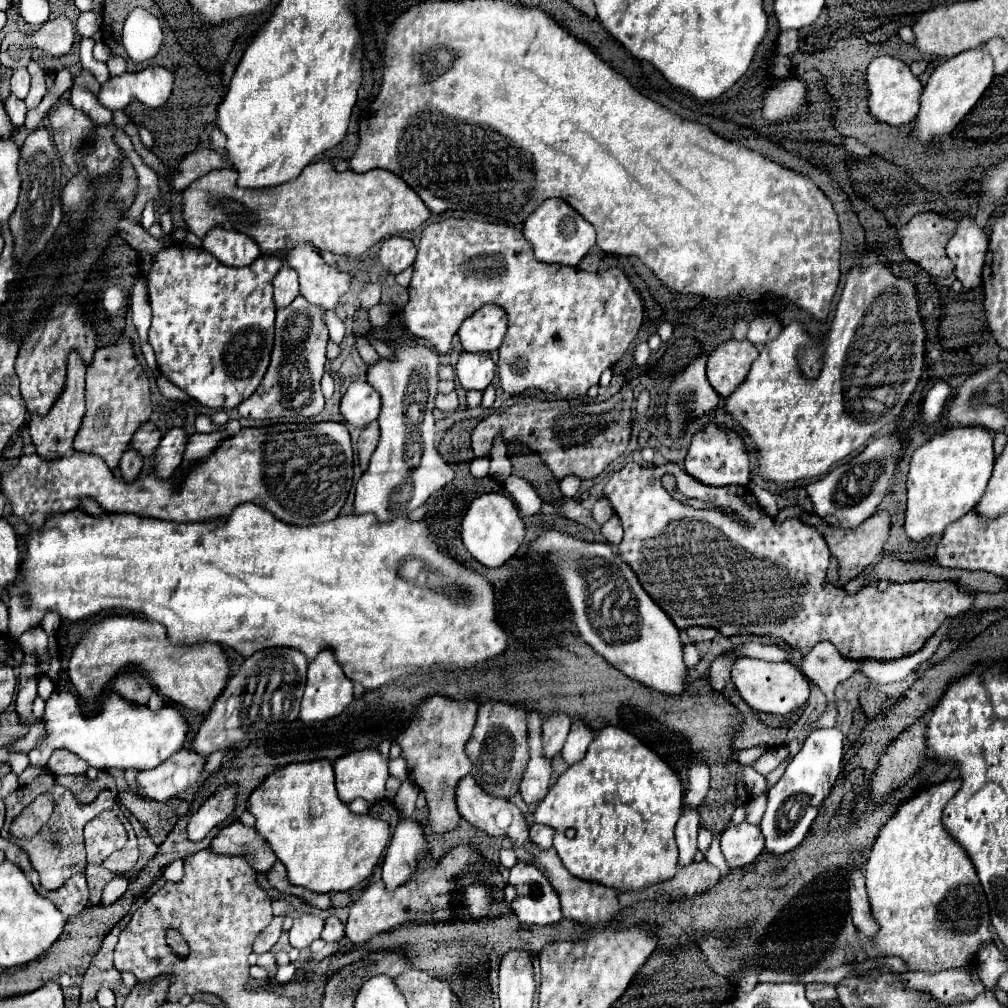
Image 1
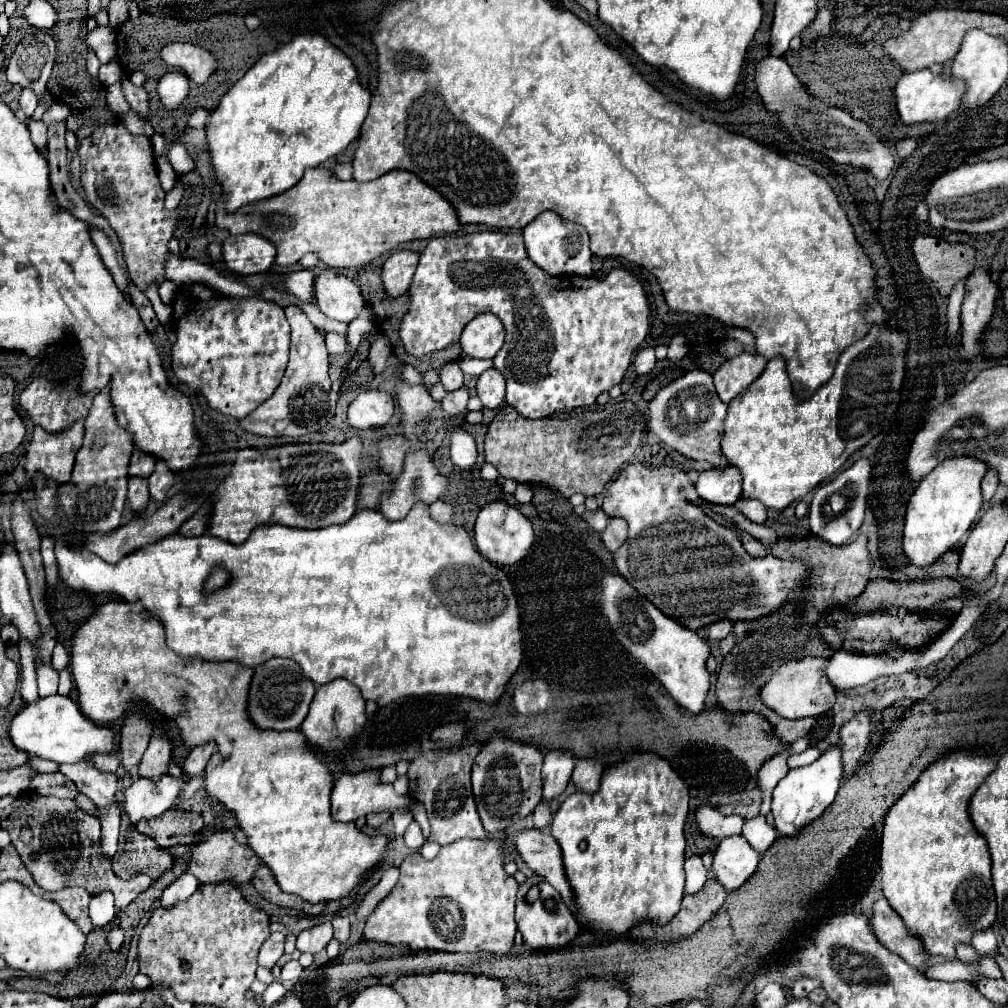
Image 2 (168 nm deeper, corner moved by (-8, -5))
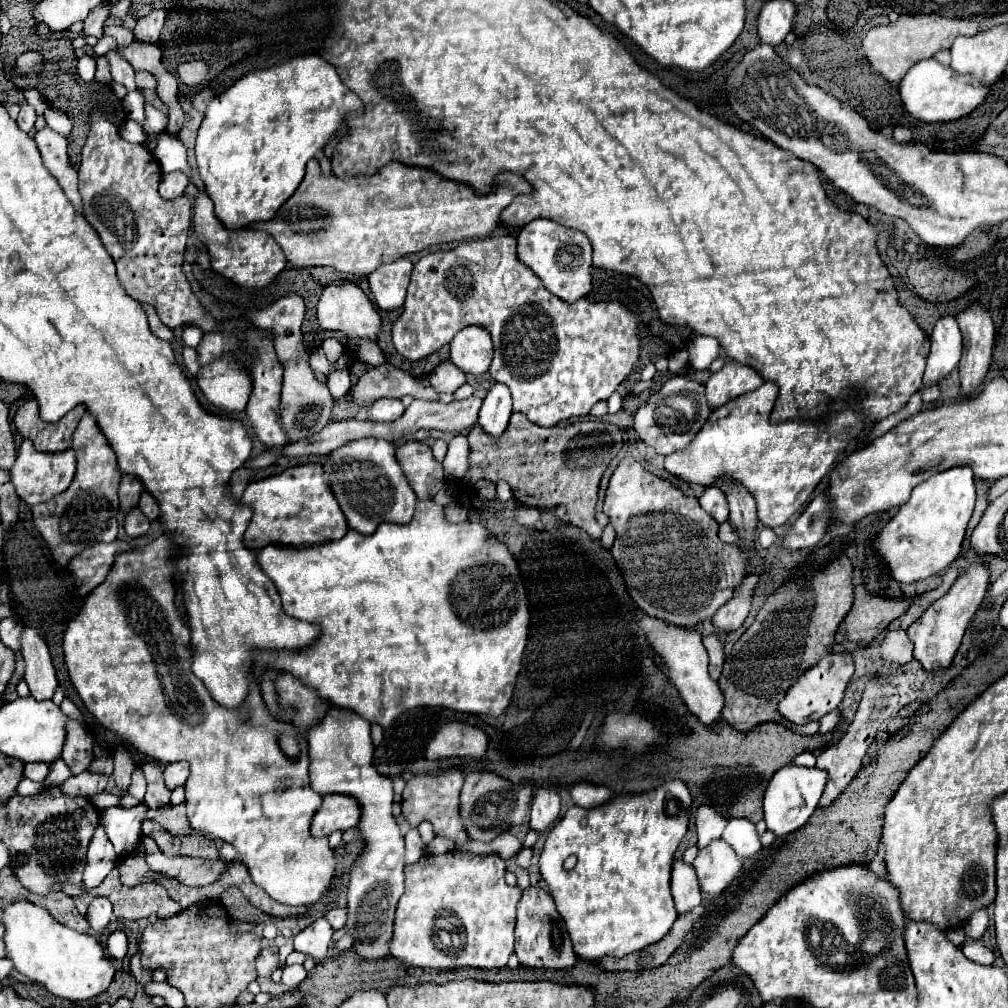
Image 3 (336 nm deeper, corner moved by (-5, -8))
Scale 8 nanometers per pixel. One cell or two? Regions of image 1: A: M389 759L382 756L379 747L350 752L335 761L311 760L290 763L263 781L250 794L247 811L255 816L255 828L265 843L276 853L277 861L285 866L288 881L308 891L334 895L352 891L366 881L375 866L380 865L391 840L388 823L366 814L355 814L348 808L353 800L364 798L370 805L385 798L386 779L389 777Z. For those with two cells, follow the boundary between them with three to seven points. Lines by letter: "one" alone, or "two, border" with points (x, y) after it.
A: two, border (332, 762), (336, 793), (347, 804)

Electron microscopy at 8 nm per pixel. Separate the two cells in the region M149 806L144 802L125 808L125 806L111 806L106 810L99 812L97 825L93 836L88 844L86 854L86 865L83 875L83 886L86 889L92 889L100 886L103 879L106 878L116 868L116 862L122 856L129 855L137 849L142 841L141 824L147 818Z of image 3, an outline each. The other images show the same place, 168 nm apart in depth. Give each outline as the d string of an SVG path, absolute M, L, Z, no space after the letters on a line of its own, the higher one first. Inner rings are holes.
M145 801L132 808L118 805L99 812L105 833L113 843L118 858L129 855L137 849L142 841L141 824L148 813L149 806Z
M97 818L97 825L89 841L86 854L86 865L83 875L84 888L92 889L100 886L103 879L116 868L118 859L113 843L111 843L107 833L105 833L105 826L102 820Z

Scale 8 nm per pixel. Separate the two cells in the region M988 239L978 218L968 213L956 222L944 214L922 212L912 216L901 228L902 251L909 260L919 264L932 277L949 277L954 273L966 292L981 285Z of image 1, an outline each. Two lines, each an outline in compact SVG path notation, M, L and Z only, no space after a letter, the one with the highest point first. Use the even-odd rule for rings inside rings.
M922 212L912 216L901 228L901 246L904 255L922 267L932 277L946 277L954 273L955 266L946 255L946 246L954 234L956 221L937 212Z
M965 213L956 222L954 234L946 246L946 255L955 266L954 274L969 292L981 285L981 273L988 251L989 236L978 218Z

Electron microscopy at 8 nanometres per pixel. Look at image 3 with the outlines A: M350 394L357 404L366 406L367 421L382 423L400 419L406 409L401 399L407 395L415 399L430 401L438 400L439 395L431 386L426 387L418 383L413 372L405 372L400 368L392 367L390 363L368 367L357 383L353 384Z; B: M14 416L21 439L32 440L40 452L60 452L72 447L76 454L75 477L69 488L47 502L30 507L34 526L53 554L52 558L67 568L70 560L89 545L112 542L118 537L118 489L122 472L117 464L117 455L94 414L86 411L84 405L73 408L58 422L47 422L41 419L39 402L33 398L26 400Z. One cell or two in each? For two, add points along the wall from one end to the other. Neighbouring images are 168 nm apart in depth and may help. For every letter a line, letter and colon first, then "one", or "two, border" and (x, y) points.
A: two, border (400, 399), (382, 397), (375, 399), (366, 406)
B: two, border (86, 411), (80, 417), (71, 436), (72, 446)

